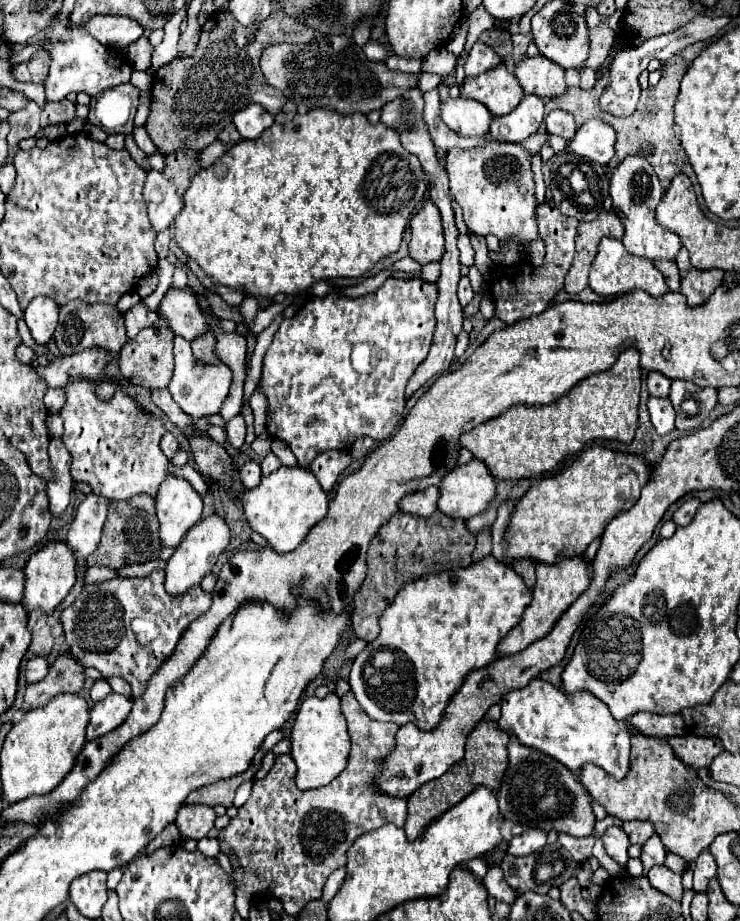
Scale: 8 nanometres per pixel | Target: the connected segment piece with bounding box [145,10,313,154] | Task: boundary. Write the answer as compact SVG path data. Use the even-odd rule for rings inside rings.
M283 10L271 12L259 26L243 28L229 12L213 12L201 28L201 38L193 56L177 58L155 72L153 80L153 112L147 118L147 132L161 154L177 152L181 148L203 150L217 140L219 132L231 124L235 112L249 104L263 106L269 114L279 114L285 96L271 88L259 68L263 48L269 44L305 44L313 38L313 28L291 20Z

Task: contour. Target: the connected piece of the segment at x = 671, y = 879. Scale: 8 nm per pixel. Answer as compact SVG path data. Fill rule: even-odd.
M653 866L647 874L649 882L661 890L663 894L675 898L675 900L681 900L681 894L683 894L683 886L681 886L681 874L675 874L673 870L669 870L667 866Z

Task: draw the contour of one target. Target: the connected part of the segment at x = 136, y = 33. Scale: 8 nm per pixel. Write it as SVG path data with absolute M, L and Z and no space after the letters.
M95 16L83 24L77 24L75 28L87 30L101 44L107 44L107 48L127 46L143 36L141 24L125 16Z

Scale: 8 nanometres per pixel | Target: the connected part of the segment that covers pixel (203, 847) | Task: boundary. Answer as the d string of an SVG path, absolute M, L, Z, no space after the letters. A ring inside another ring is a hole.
M203 838L203 840L199 840L197 842L197 848L205 856L211 856L211 858L217 858L219 856L219 842L215 838Z

